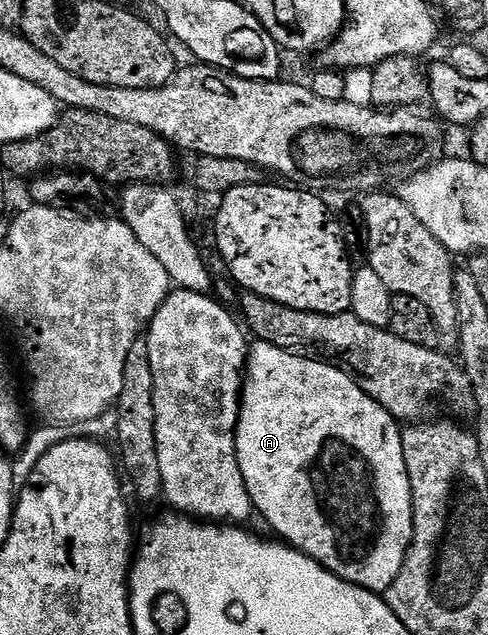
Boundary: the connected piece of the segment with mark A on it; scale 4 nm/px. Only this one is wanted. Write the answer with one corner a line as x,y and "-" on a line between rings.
252,342
247,356
243,390
239,401
239,420
235,426
235,456
241,469
241,479
247,487
252,508
263,514
263,519
276,531
284,544
290,545
302,555
317,561
327,571
332,571
338,579
364,587
367,591
385,593
401,573
407,556
407,547
411,543
413,529
413,501
409,473
405,469
403,456
403,436
400,424
377,401
369,398
345,373
329,363
312,359
306,355
297,355
268,343

